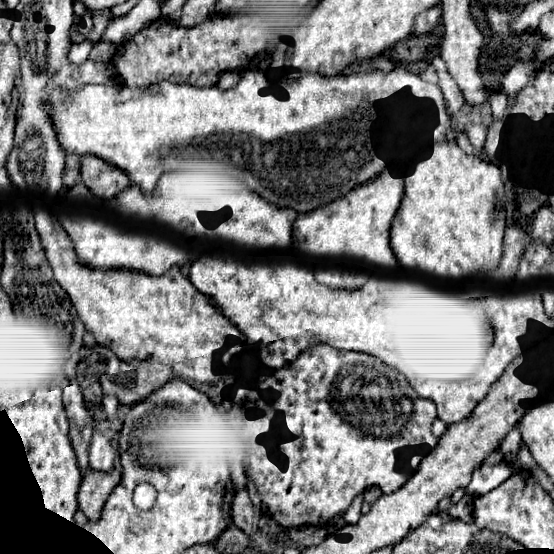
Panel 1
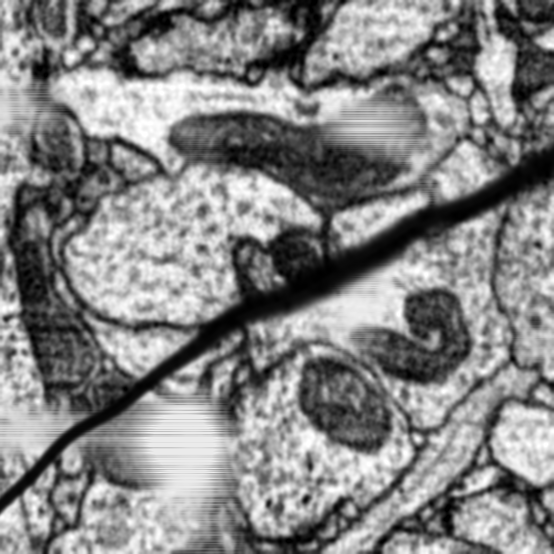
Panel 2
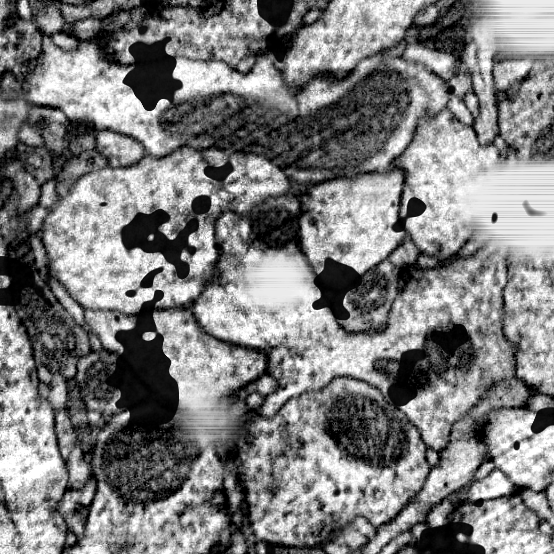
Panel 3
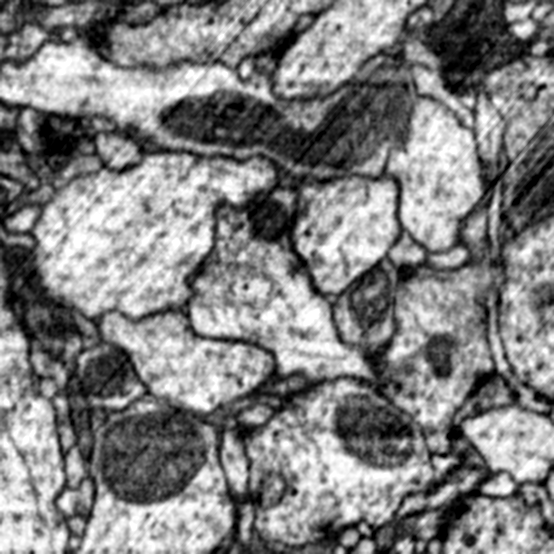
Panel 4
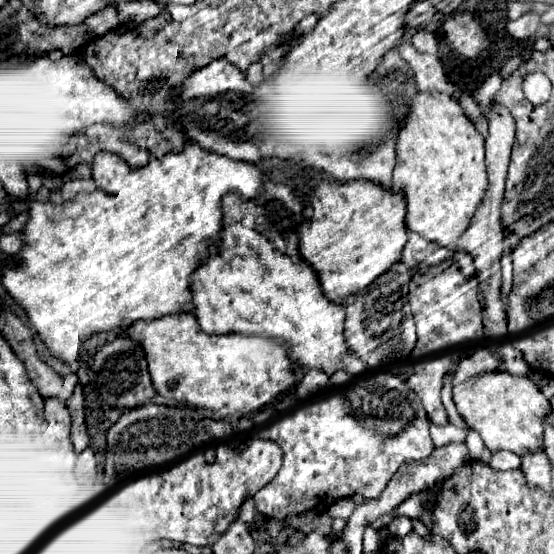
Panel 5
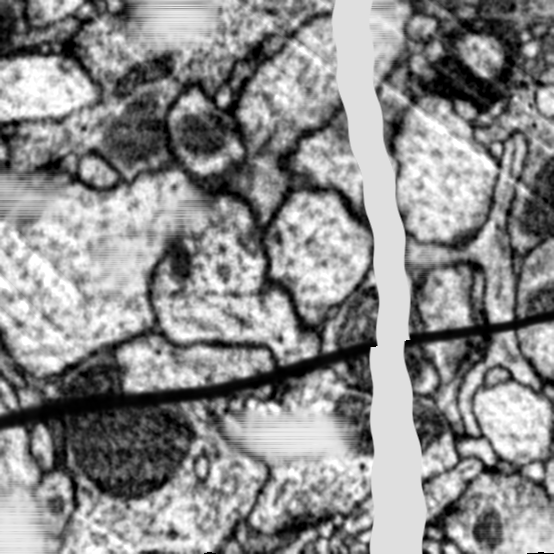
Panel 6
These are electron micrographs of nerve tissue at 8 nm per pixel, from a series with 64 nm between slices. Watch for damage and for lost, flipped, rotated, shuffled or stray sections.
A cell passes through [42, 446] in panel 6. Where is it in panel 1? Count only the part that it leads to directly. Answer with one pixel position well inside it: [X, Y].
[102, 455]

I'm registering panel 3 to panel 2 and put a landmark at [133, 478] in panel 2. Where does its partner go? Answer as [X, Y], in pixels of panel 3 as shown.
[140, 489]

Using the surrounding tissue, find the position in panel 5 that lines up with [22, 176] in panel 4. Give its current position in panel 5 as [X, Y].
[21, 196]

